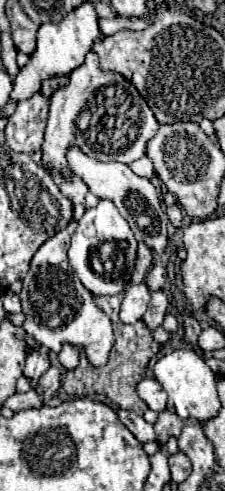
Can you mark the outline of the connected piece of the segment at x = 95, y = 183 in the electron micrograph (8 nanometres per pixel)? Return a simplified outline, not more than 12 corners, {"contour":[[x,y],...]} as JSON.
{"contour":[[78,147],[70,169],[114,201],[136,241],[168,247],[160,195],[128,165],[100,163]]}

